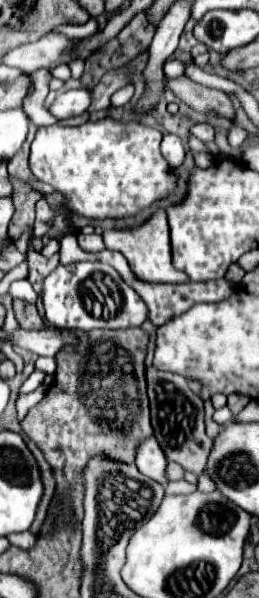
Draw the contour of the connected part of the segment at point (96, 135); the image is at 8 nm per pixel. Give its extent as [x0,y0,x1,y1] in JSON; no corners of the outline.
[30,118,178,220]

